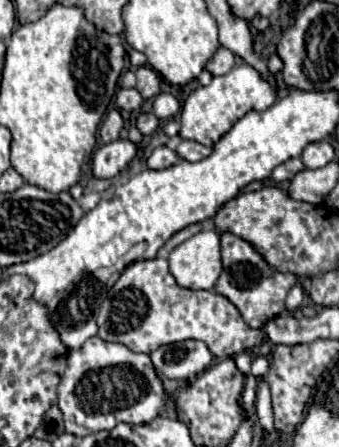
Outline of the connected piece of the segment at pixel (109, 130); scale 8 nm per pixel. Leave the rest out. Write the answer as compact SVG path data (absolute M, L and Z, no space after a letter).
M117 109L109 111L99 129L101 141L103 141L103 143L113 143L113 141L117 141L121 129L123 129L123 119L121 119L119 111L117 111Z

